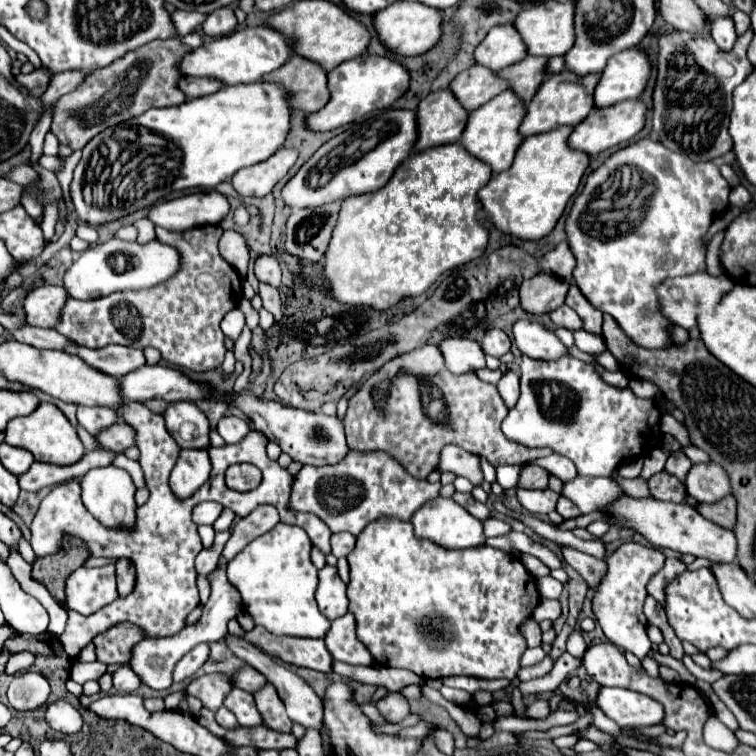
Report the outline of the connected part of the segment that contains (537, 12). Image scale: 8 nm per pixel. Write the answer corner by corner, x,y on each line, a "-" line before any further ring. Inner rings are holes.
547,1
537,7
521,11
521,15
517,15
517,19
513,23
515,23
517,31
521,33
521,37
525,39
525,43
529,47
529,55
553,57
553,55
565,55
573,47
573,43
575,43
573,17
575,17
575,1
567,1
567,3

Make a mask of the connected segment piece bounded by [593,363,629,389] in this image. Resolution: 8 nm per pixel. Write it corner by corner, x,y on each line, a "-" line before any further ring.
593,365
595,367
595,371
599,373
599,377
605,381
605,383
609,383
611,387
617,387
617,389
625,389
627,385
629,385
629,379
621,373
621,371
615,371
615,373
611,373
611,371
605,371
601,365

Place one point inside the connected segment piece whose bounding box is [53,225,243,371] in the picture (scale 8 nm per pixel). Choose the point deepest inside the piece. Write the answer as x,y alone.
180,317

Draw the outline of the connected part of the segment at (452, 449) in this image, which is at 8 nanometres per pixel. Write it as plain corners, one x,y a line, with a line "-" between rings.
445,445
441,449
437,471
439,473
451,471
455,475
463,475
473,485
479,485
483,481
483,475
481,475
481,469
479,469
479,457
457,447
457,445

